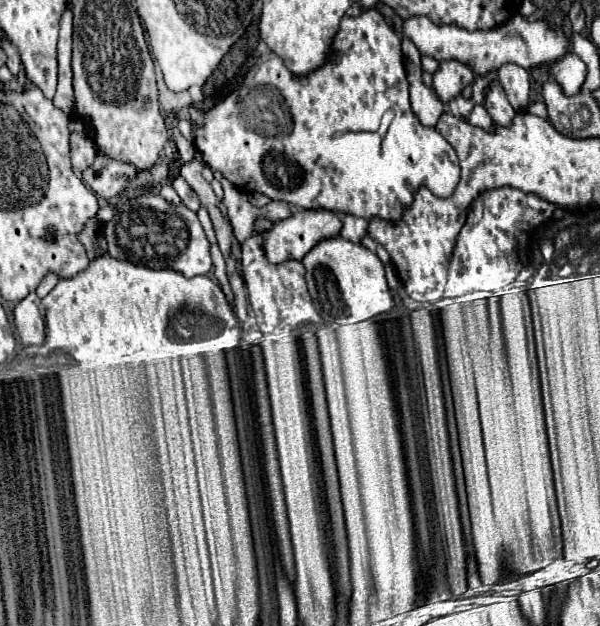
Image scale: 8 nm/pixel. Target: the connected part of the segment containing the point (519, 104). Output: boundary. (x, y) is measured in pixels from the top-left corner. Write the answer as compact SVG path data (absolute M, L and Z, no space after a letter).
M507 63L500 69L500 85L506 91L506 97L514 111L526 111L530 105L530 81L524 67Z

